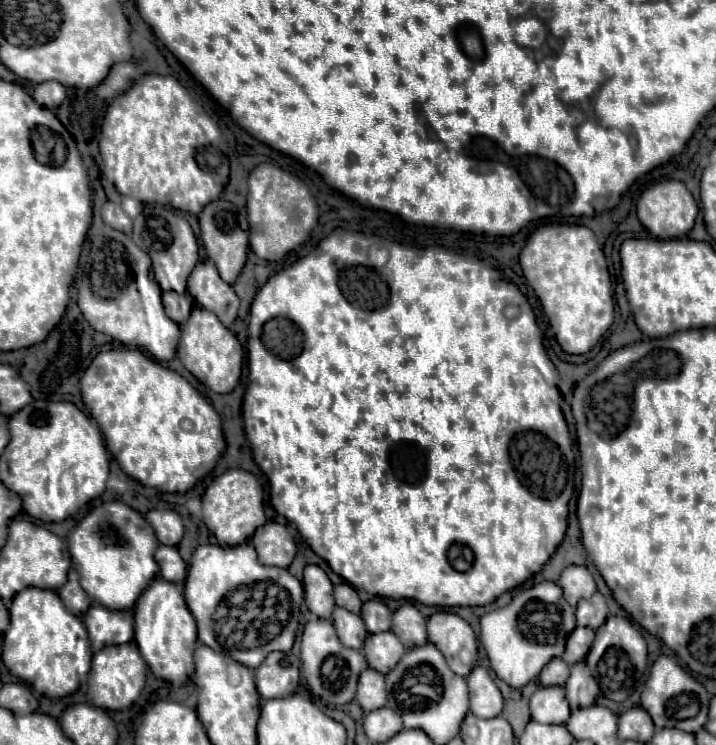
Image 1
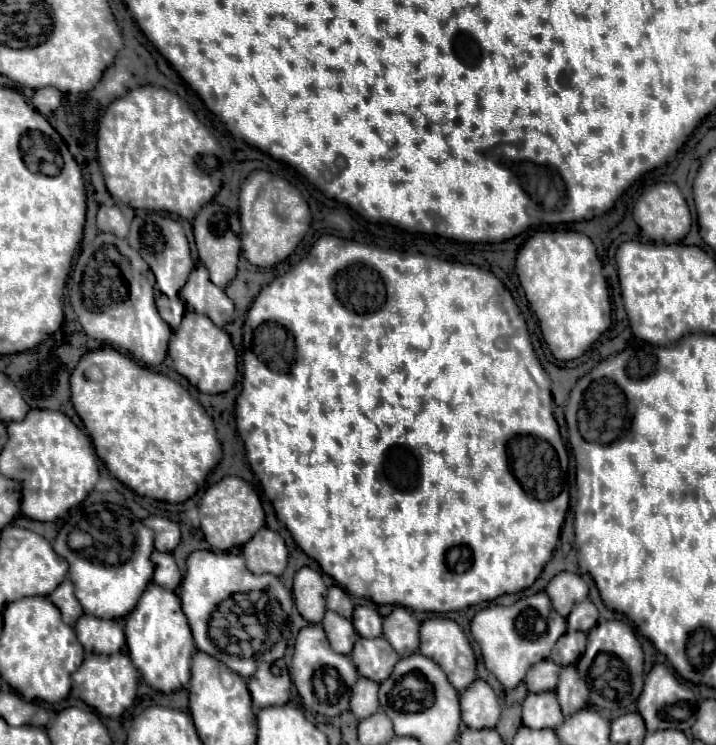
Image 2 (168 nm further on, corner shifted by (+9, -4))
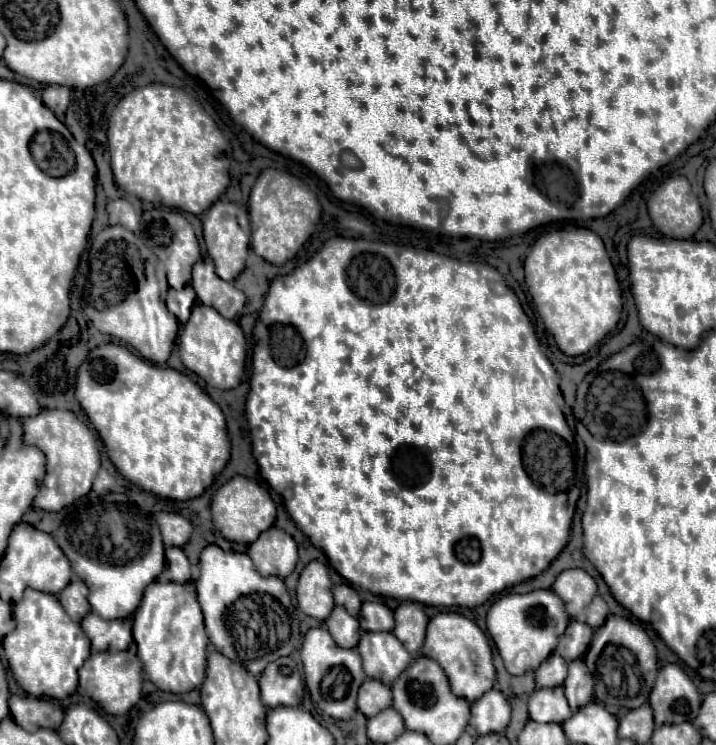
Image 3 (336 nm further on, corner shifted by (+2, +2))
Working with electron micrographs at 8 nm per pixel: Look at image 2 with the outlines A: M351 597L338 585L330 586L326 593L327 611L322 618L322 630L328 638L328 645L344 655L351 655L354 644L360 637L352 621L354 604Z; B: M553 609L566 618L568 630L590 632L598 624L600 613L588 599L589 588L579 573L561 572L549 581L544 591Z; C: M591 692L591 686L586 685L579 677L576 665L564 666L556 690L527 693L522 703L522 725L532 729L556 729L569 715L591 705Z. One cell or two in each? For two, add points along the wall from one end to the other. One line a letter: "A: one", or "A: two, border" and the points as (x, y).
A: two, border (327, 610), (331, 609), (342, 617), (351, 619)
B: two, border (587, 599), (578, 601), (570, 609), (566, 618)
C: two, border (554, 690), (558, 704), (564, 718)

